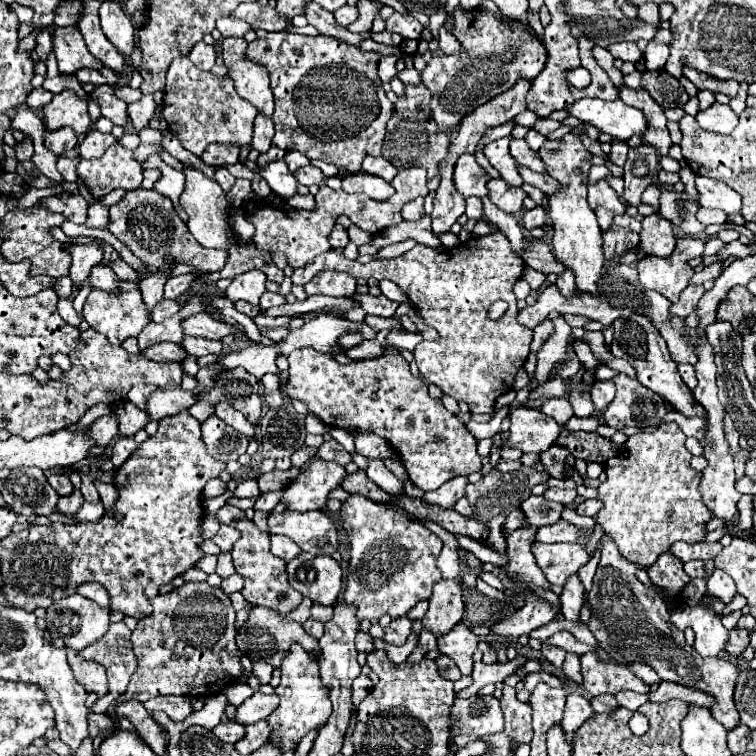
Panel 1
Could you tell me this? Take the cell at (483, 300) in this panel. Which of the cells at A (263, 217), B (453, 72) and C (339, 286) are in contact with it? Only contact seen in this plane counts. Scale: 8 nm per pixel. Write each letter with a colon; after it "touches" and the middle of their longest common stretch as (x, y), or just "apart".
A: touches (313, 259)
B: apart
C: touches (333, 270)

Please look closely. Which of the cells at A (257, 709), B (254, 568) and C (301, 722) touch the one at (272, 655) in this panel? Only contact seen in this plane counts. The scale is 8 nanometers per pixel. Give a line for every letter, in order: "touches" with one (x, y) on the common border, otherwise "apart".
A: apart
B: touches (272, 609)
C: touches (285, 655)

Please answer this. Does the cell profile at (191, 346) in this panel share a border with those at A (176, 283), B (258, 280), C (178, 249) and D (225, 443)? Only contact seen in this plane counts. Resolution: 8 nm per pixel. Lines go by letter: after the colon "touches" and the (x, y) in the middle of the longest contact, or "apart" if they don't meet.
A: apart
B: apart
C: apart
D: apart

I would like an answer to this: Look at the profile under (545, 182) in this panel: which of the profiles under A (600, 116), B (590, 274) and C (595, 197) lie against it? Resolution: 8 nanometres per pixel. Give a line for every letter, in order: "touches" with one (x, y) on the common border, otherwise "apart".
A: apart
B: touches (557, 180)
C: apart

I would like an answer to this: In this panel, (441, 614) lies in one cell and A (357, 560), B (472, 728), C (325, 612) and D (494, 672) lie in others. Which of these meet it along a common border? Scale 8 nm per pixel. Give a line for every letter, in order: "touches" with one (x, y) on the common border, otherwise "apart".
A: touches (433, 587)
B: apart
C: apart
D: apart

